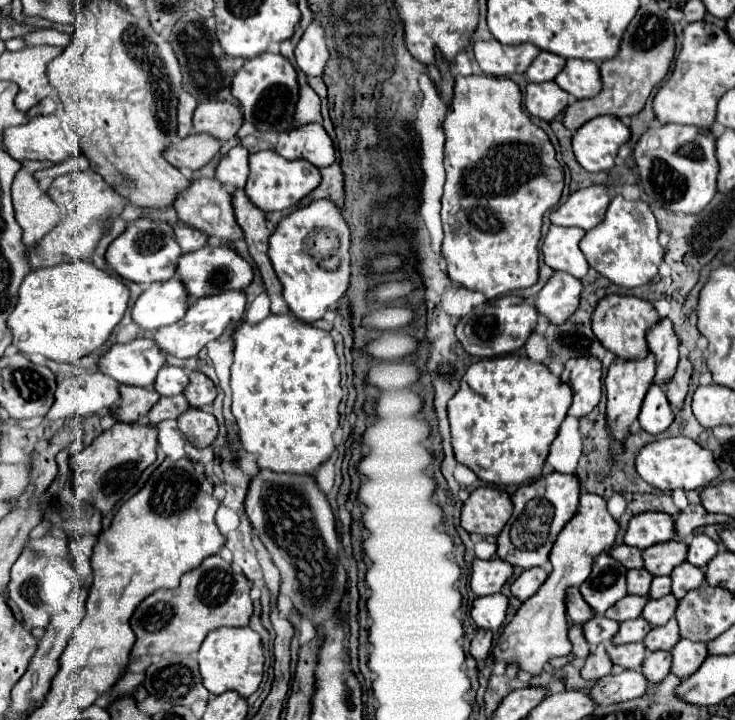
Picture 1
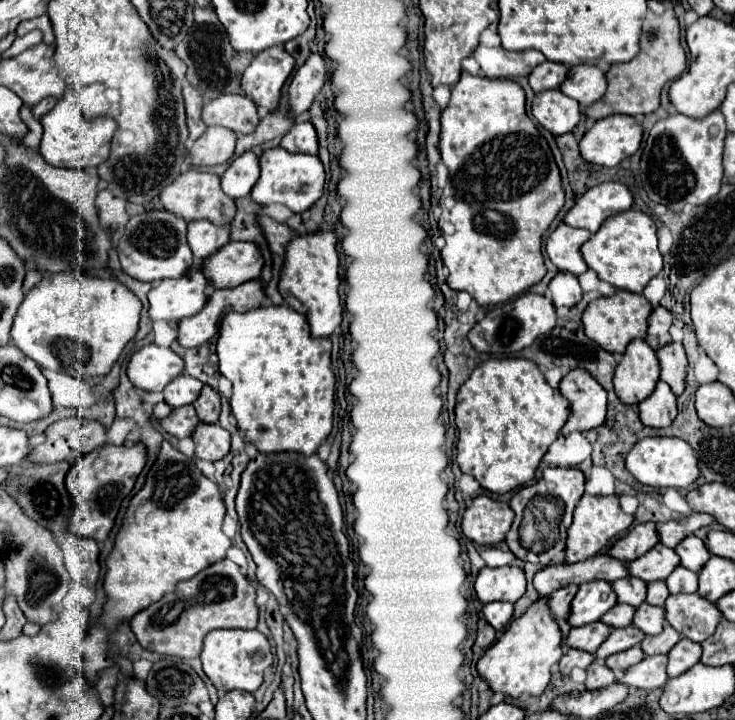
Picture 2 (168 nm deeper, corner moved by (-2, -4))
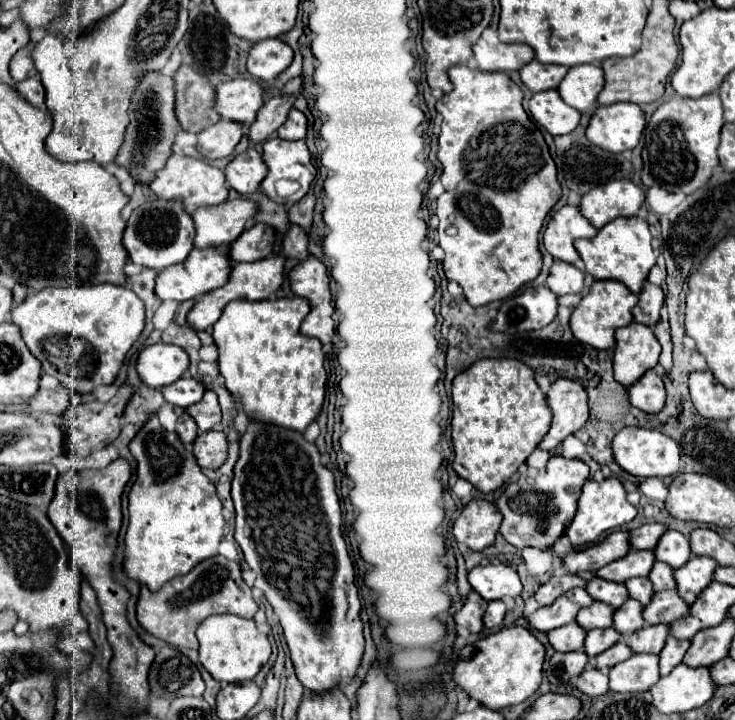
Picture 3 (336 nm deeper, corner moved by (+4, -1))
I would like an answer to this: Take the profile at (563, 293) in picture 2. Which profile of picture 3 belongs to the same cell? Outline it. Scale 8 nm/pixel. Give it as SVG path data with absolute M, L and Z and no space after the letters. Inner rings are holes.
M554 261L550 275L546 279L548 289L554 291L558 297L568 295L568 293L580 293L582 283L584 283L584 273L564 261Z

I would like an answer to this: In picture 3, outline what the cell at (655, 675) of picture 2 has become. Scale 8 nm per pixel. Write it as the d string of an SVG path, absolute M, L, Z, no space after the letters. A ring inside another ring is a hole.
M650 653L632 655L630 659L614 665L610 669L610 689L620 691L620 693L646 691L658 679L660 679L658 655L650 655Z

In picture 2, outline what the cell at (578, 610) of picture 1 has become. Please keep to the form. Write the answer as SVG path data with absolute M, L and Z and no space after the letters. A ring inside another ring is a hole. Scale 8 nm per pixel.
M568 584L568 586L558 588L552 594L548 594L548 606L550 606L550 612L554 618L566 618L566 614L570 612L570 602L576 592L578 592L578 586Z

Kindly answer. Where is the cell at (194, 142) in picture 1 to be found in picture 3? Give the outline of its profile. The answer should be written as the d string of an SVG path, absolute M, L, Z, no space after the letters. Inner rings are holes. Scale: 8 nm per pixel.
M222 119L216 125L200 131L196 137L198 137L196 149L202 157L222 159L234 151L234 147L242 137L242 131L240 131L240 123Z

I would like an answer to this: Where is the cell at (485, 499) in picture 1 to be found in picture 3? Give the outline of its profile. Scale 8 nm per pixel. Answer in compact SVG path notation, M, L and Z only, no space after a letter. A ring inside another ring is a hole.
M472 499L456 519L452 533L458 543L466 543L472 551L482 551L494 543L502 525L502 515L496 505L486 499Z

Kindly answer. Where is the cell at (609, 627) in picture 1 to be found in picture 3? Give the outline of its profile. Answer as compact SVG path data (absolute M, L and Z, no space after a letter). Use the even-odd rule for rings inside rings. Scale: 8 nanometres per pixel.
M570 623L548 633L548 641L556 651L578 651L584 647L584 639L586 631L578 623Z

